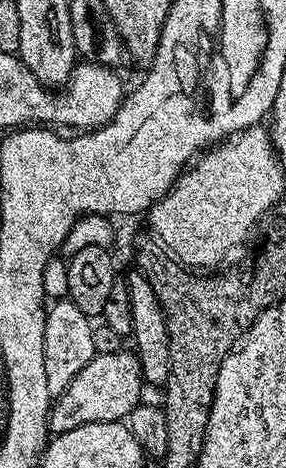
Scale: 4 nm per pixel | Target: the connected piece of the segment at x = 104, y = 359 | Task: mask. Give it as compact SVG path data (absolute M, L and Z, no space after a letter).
M106 349L94 354L93 359L67 385L62 395L52 400L49 412L49 430L53 433L70 431L88 423L116 423L132 413L133 407L142 402L141 362L129 351Z

